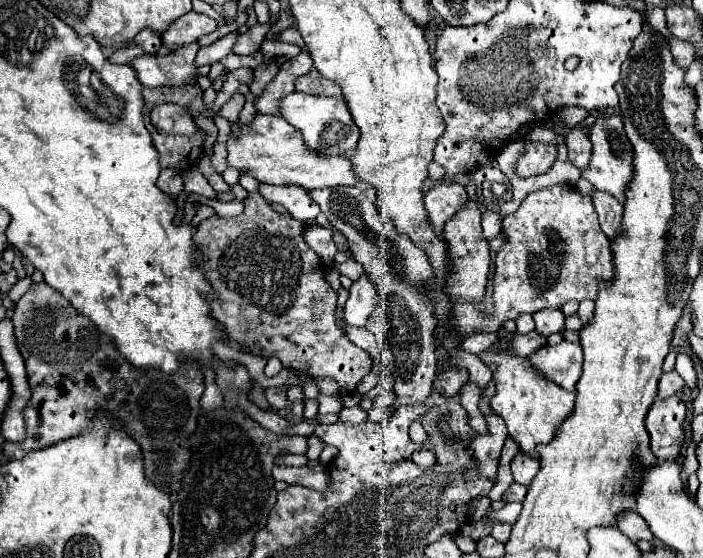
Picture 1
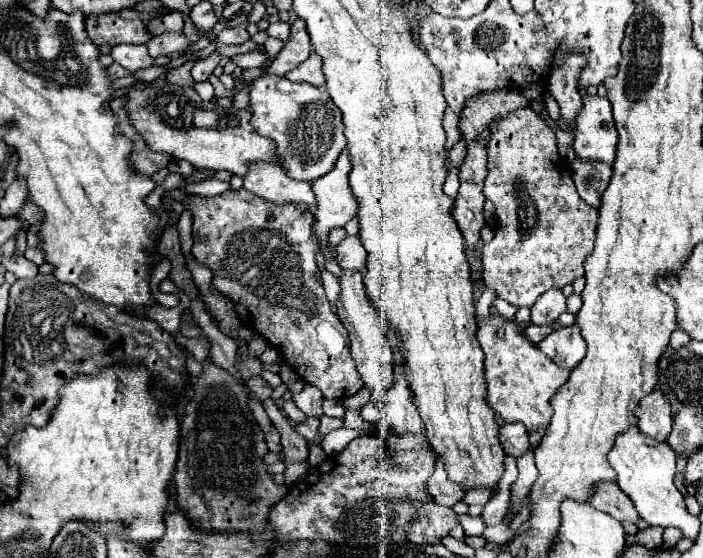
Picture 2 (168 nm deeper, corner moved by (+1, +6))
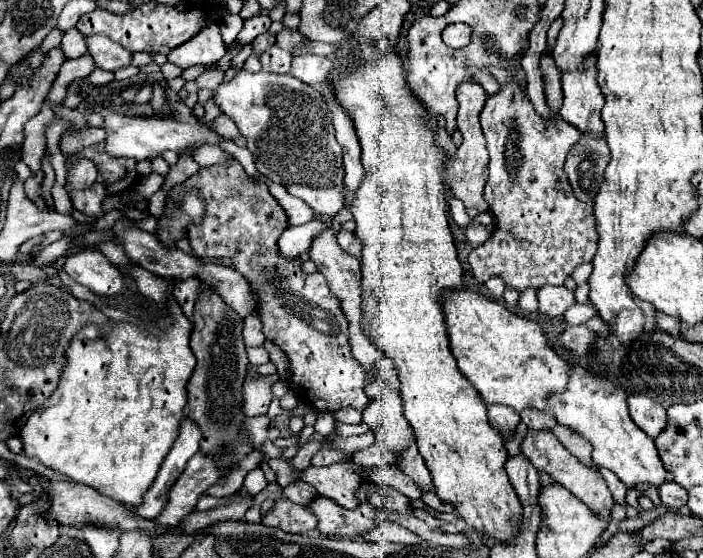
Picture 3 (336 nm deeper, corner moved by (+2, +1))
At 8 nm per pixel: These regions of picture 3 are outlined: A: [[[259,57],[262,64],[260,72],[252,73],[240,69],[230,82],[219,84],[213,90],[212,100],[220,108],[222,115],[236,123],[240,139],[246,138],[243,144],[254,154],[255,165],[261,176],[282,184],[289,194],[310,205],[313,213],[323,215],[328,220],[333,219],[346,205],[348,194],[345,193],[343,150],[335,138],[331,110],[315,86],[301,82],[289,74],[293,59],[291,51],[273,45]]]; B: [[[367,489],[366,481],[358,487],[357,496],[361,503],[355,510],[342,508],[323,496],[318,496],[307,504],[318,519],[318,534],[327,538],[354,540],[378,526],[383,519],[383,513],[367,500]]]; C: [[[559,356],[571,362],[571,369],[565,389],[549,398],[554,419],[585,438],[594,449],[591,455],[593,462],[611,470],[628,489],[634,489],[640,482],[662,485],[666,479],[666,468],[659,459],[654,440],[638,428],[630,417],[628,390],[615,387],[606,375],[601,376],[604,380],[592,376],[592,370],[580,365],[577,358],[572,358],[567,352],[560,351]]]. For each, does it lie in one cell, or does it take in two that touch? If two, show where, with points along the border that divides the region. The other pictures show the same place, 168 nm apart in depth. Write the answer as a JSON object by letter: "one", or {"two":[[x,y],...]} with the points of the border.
{"A":{"two":[[262,69],[275,72],[288,73]]},"B":"one","C":"one"}

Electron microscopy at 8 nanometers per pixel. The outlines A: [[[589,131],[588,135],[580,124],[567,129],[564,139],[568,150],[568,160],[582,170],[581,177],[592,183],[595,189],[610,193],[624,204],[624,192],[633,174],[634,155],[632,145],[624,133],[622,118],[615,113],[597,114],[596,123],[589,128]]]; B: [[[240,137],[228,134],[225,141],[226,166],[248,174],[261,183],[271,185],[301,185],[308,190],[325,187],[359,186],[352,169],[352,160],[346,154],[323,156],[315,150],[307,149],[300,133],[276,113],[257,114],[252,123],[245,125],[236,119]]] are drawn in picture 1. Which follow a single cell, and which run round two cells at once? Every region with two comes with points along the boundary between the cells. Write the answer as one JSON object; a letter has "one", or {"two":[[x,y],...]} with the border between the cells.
{"A":{"two":[[589,135],[587,139],[591,143],[591,155],[583,170]]},"B":"one"}

